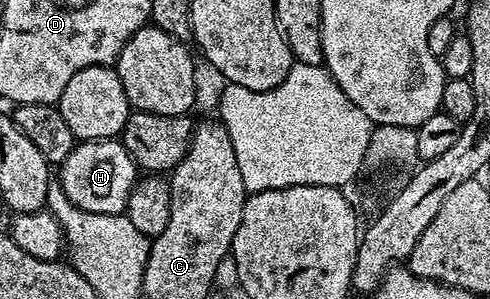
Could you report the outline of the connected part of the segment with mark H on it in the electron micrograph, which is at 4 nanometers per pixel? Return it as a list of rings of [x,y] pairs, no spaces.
[[[119,138],[84,140],[76,143],[69,158],[65,158],[65,162],[58,165],[57,168],[57,182],[65,190],[65,194],[73,202],[73,206],[93,214],[109,214],[110,216],[121,216],[126,213],[129,194],[135,189],[135,181],[140,179],[140,176],[140,169],[135,167],[129,150],[125,150],[123,141]]]

